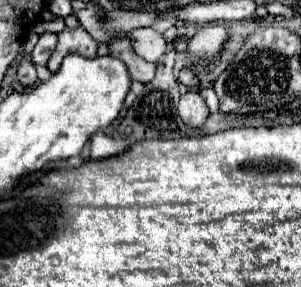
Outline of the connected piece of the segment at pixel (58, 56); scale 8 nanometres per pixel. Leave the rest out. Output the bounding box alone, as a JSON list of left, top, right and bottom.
[47,27,97,73]

